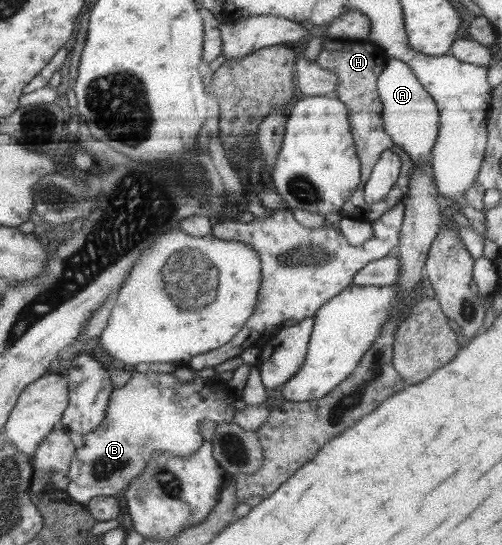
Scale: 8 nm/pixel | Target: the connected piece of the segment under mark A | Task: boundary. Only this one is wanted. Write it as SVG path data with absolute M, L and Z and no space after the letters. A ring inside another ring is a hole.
M389 58L384 70L378 75L377 90L382 102L381 117L383 130L398 152L408 154L413 164L420 166L426 175L433 175L431 168L431 153L439 134L439 110L436 101L418 81L410 65Z

